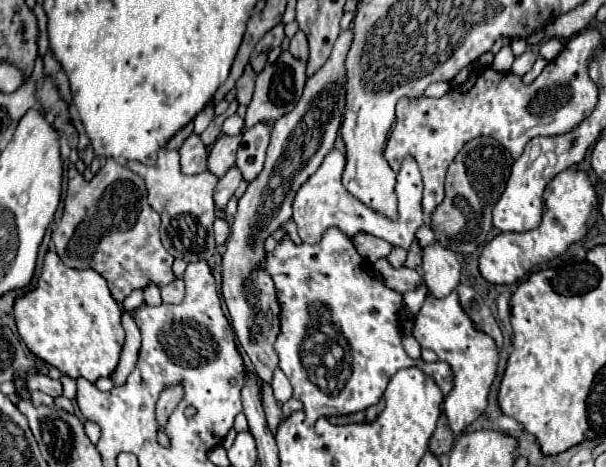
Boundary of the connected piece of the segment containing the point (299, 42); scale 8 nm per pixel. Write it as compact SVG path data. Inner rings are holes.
M297 31L297 33L291 37L291 47L289 47L289 51L293 53L293 57L307 61L307 57L309 57L309 45L307 45L307 37L305 37L303 31Z

